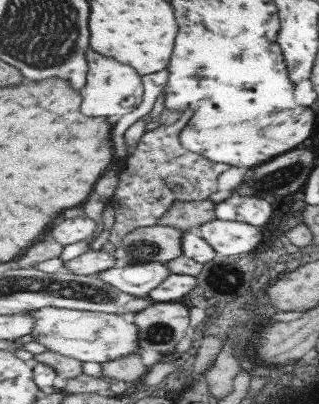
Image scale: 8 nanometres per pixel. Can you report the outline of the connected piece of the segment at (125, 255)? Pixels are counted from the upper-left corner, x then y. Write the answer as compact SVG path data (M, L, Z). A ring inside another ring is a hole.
M166 225L144 226L135 229L115 248L119 264L138 264L152 261L165 263L183 255L184 232Z

